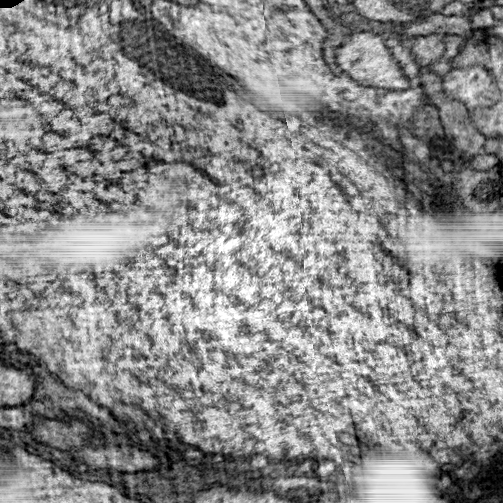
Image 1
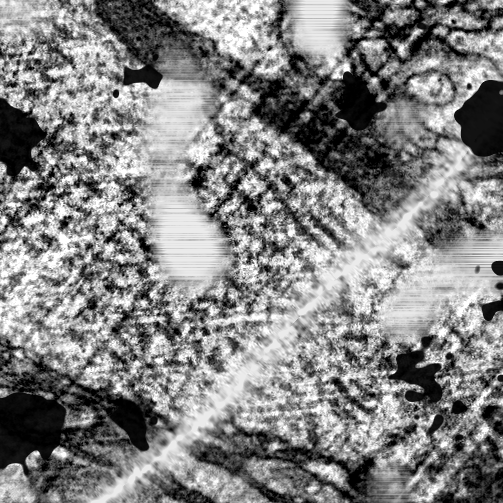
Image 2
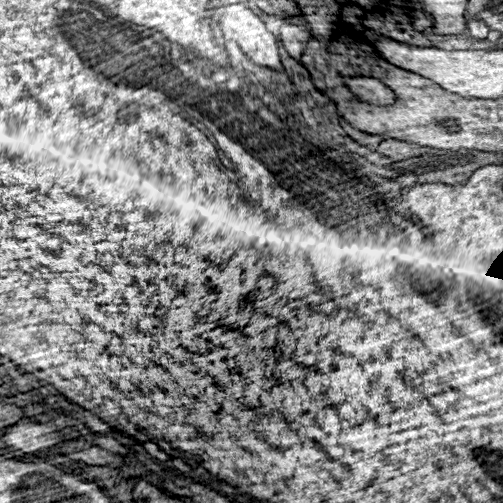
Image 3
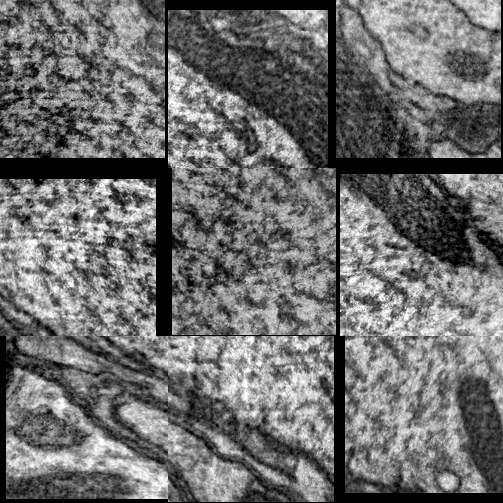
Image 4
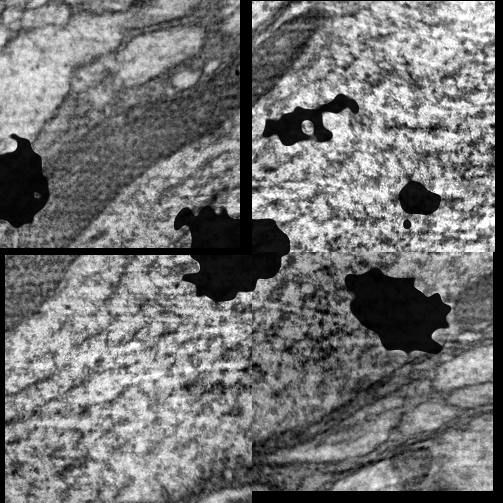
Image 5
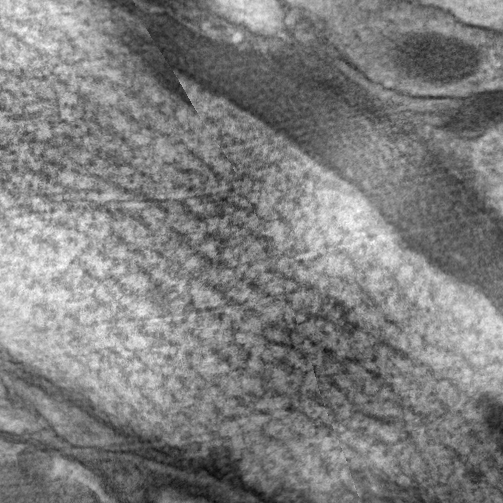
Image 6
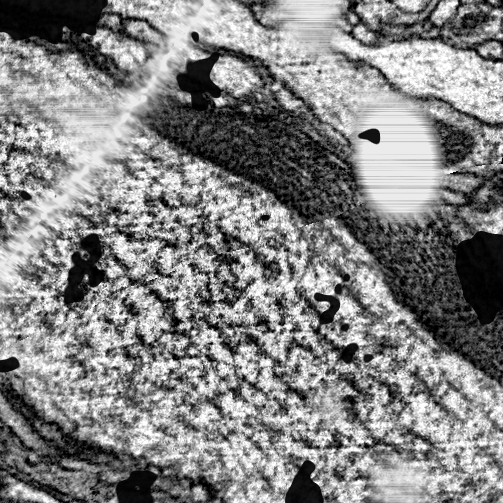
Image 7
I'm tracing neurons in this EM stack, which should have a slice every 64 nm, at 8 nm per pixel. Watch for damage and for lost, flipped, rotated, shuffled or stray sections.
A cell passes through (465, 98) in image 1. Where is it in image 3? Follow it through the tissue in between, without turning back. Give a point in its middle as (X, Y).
(372, 91)

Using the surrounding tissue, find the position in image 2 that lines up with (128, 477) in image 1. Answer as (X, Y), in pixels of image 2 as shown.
(83, 434)

